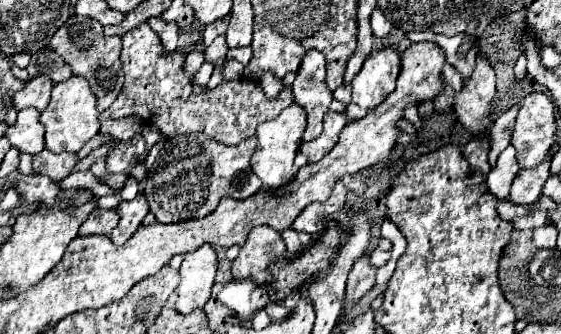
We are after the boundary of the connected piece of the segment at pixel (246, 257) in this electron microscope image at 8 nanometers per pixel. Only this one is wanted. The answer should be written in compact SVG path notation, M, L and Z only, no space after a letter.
M257 226L251 230L245 246L233 262L233 278L263 284L269 262L285 250L285 242L277 230L271 226Z

